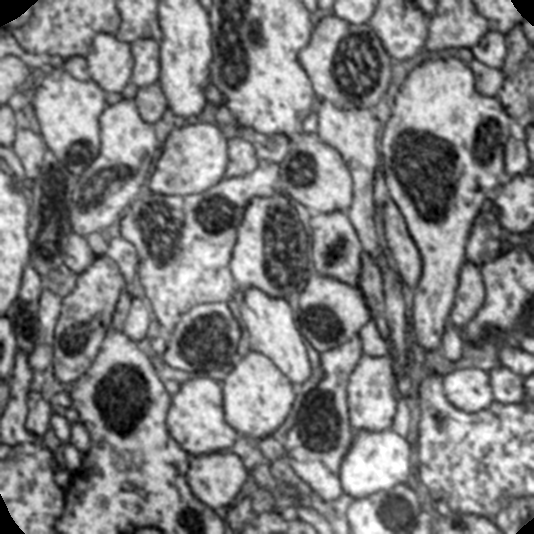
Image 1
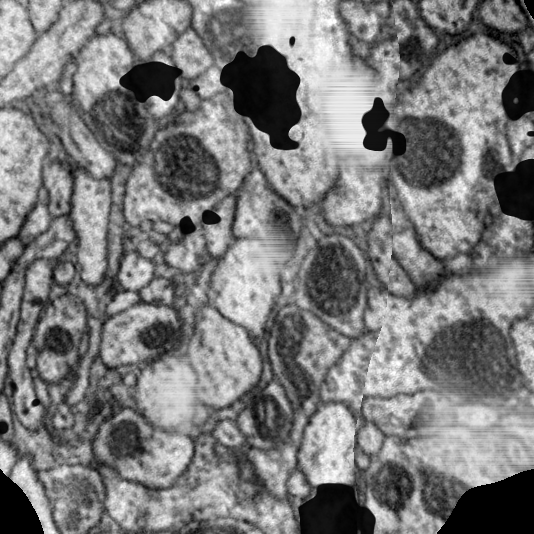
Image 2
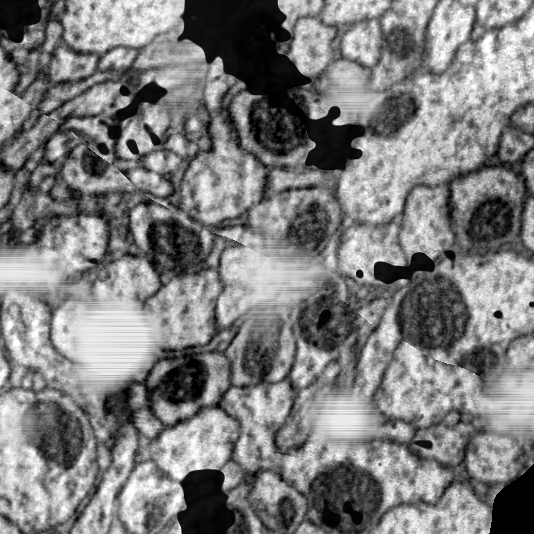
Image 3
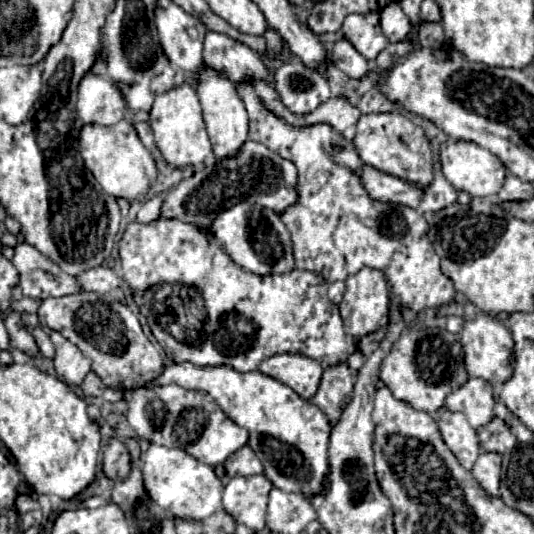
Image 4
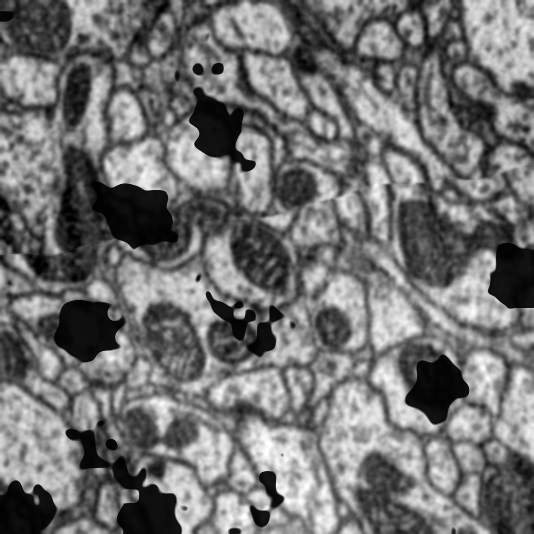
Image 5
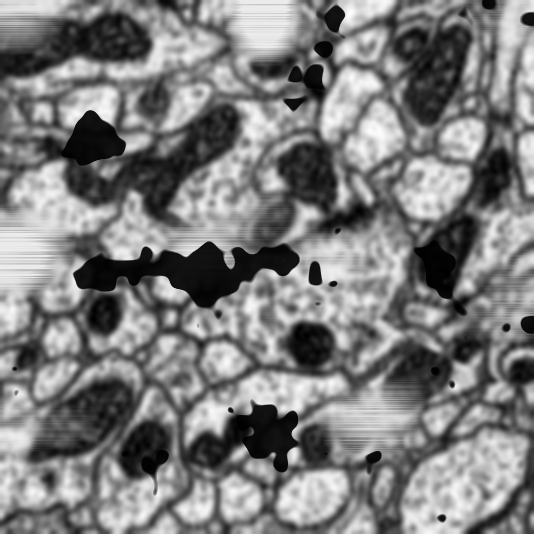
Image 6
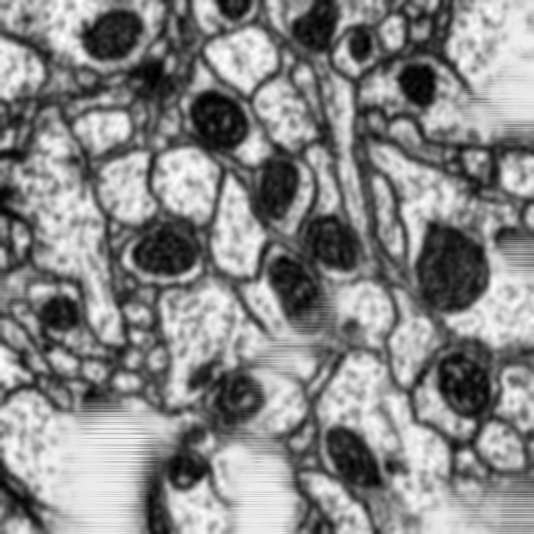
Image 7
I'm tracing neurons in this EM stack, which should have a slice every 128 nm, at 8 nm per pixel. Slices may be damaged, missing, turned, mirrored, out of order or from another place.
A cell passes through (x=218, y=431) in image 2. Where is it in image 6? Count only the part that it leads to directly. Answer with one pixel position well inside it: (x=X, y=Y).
(x=432, y=93)

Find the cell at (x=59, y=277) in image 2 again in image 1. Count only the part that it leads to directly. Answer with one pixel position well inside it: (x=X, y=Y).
(x=62, y=281)

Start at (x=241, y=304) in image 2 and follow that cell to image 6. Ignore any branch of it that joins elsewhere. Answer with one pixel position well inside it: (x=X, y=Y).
(x=352, y=88)

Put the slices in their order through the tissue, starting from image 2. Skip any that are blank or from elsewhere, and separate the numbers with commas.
2, 3, 7, 1, 5, 4, 6

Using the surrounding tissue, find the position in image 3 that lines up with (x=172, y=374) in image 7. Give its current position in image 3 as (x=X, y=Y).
(x=207, y=126)

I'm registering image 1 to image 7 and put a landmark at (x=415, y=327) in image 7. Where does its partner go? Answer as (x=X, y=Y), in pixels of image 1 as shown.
(x=354, y=132)

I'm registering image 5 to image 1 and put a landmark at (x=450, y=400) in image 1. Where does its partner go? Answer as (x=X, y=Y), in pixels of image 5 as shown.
(x=357, y=49)

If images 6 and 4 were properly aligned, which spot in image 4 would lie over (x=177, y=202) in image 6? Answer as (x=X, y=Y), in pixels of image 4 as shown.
(x=353, y=232)

